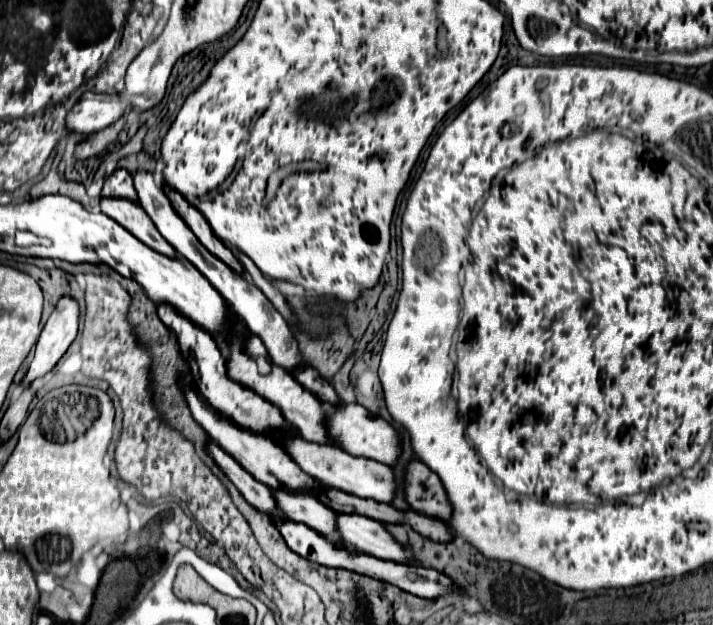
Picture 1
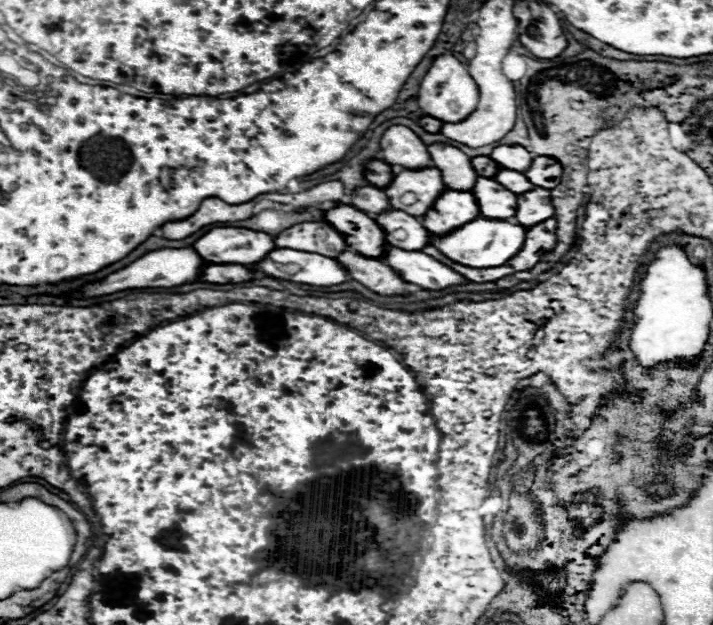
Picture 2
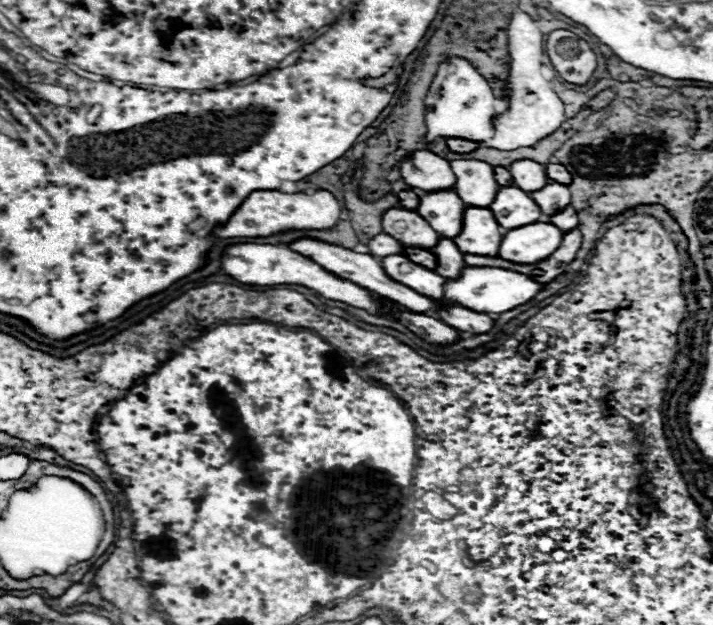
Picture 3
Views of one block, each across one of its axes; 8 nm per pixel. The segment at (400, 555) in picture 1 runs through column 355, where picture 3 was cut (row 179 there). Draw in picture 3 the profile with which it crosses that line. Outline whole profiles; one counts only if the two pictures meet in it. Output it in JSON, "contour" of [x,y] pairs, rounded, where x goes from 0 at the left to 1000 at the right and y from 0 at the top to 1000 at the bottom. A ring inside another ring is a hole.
{"contour":[[[724,256],[712,266],[712,272],[721,285],[721,294],[727,301],[735,301],[738,307],[760,301],[766,291],[771,291],[771,285],[763,275],[763,266],[749,256]]]}

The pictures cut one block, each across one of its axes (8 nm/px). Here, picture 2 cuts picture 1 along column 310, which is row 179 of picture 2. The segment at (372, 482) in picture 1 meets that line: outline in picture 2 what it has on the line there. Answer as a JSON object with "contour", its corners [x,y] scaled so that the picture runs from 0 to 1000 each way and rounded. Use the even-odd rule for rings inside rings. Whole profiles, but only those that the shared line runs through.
{"contour":[[[603,230],[600,243],[609,256],[609,266],[617,272],[626,301],[659,307],[670,285],[659,250],[628,230]]]}

